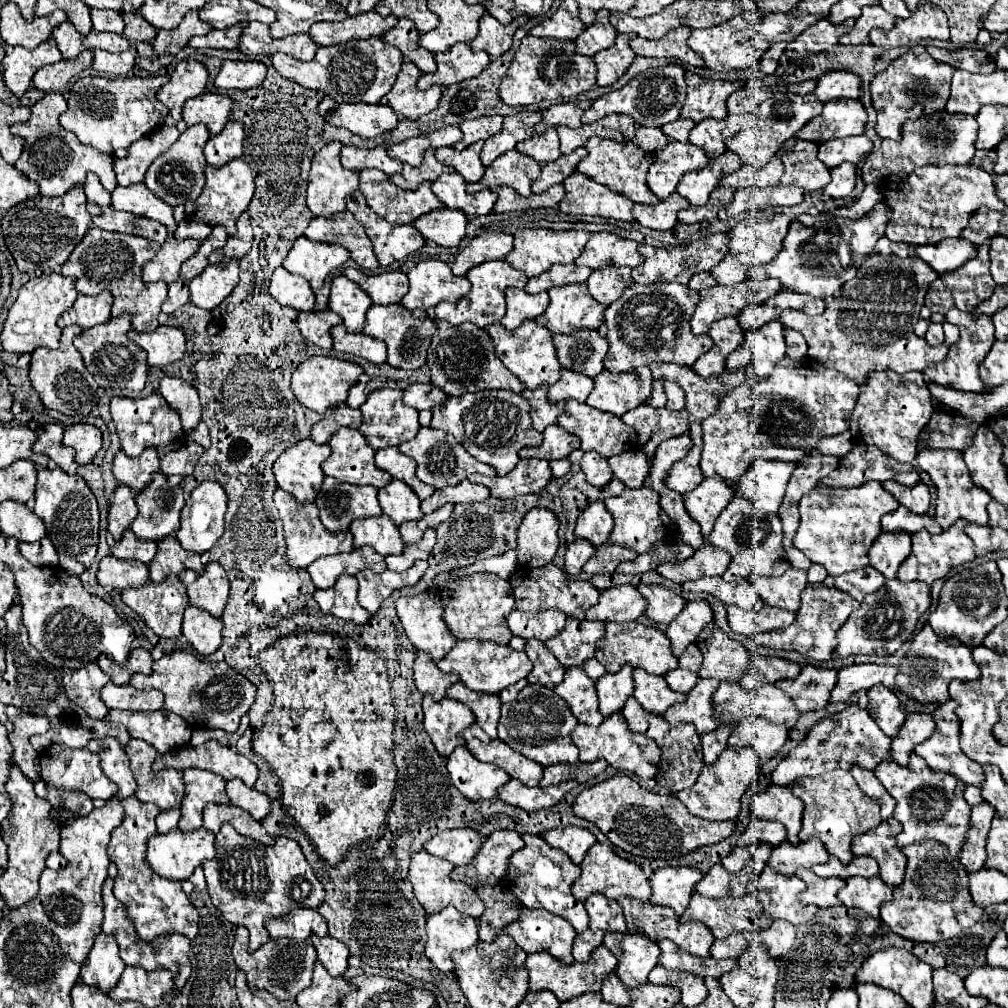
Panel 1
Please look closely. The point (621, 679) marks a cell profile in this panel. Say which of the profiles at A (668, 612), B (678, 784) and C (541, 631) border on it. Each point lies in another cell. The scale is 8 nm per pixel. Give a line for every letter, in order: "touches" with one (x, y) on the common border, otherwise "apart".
A: apart
B: touches (626, 701)
C: apart

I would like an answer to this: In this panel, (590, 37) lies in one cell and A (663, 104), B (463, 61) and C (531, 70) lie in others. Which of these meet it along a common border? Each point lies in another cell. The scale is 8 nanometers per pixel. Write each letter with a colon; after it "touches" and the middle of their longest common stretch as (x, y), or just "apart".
A: apart
B: apart
C: touches (580, 54)

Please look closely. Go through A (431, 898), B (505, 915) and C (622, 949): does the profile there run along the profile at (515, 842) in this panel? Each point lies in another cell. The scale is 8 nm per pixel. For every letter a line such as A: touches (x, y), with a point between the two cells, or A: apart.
A: touches (459, 881)
B: touches (487, 884)
C: apart

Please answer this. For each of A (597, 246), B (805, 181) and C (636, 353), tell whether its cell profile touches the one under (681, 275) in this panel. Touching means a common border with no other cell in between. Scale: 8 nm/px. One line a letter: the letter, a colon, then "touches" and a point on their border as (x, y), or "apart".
A: touches (641, 255)
B: apart
C: touches (661, 283)

